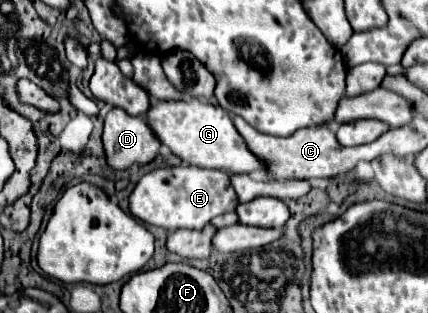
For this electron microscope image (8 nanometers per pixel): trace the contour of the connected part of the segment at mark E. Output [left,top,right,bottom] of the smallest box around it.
[130,166,238,230]

